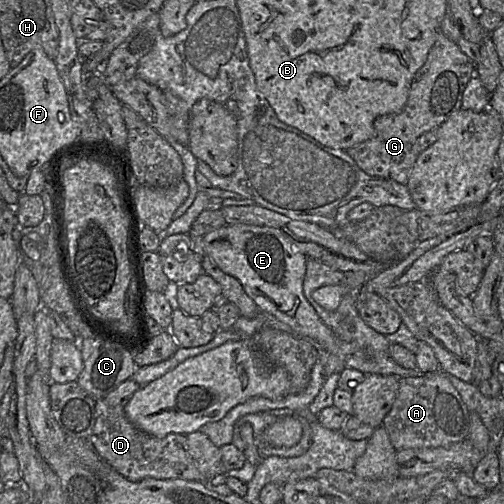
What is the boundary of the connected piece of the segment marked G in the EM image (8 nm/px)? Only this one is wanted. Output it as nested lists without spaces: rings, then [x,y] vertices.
[[[438,34],[426,62],[414,75],[402,111],[376,118],[373,137],[346,152],[368,175],[406,185],[411,169],[421,153],[418,138],[437,129],[450,115],[462,109],[463,92],[474,75],[474,65],[457,44]]]

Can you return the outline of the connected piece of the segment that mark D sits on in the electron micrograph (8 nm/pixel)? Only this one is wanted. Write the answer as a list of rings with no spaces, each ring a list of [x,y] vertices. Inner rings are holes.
[[[96,399],[95,413],[95,425],[89,443],[104,462],[127,480],[182,479],[210,483],[216,475],[225,474],[220,449],[198,431],[156,438],[135,426],[126,417],[124,408],[109,407],[103,399]]]

